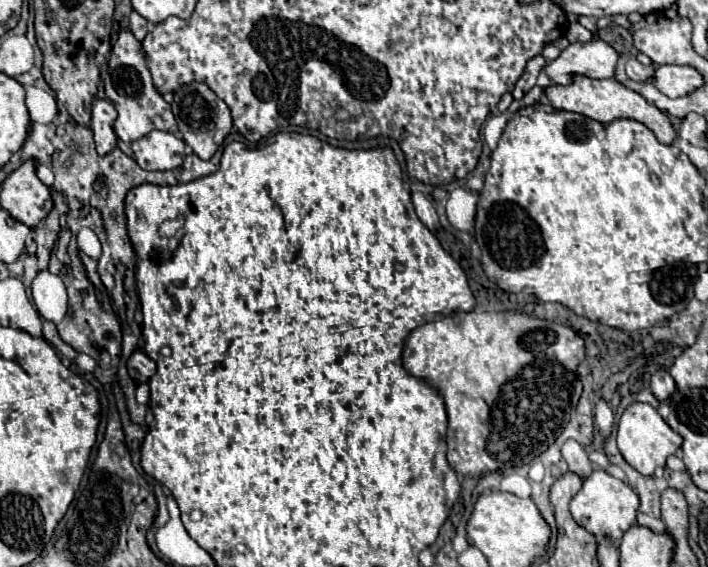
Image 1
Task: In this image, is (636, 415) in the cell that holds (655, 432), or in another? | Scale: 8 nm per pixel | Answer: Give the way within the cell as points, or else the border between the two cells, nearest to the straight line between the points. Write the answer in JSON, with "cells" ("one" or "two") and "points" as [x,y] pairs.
{"cells":"one","points":[[643,427]]}

